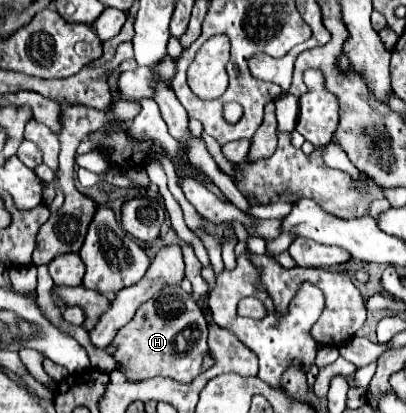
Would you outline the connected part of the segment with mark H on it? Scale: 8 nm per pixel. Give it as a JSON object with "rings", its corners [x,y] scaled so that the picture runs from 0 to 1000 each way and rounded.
{"rings":[[[414,690],[394,700],[384,719],[345,738],[315,787],[286,806],[276,835],[286,840],[276,864],[291,879],[291,898],[320,923],[355,923],[399,908],[458,927],[522,884],[507,835],[502,763],[488,734],[443,690]]]}

